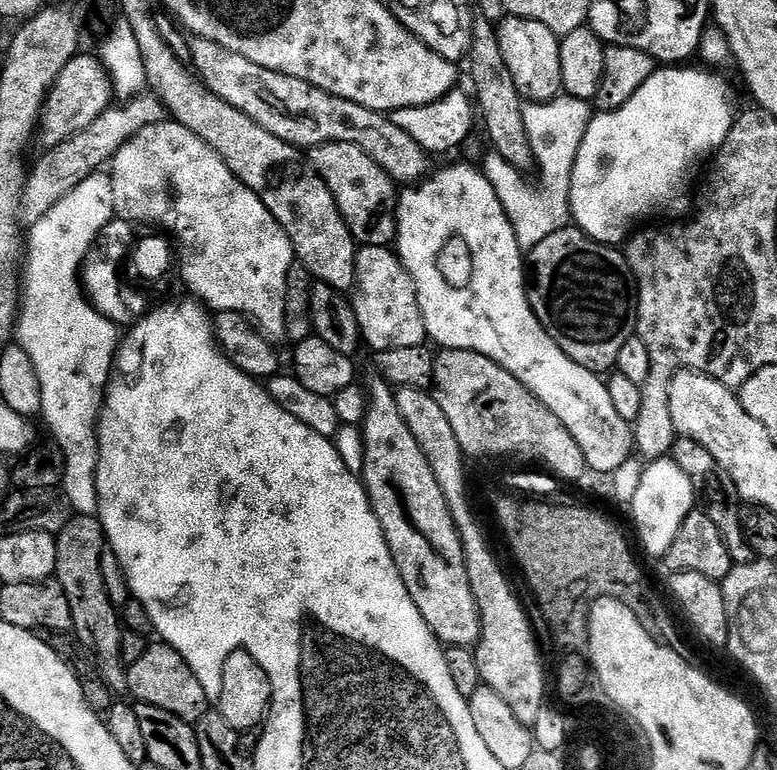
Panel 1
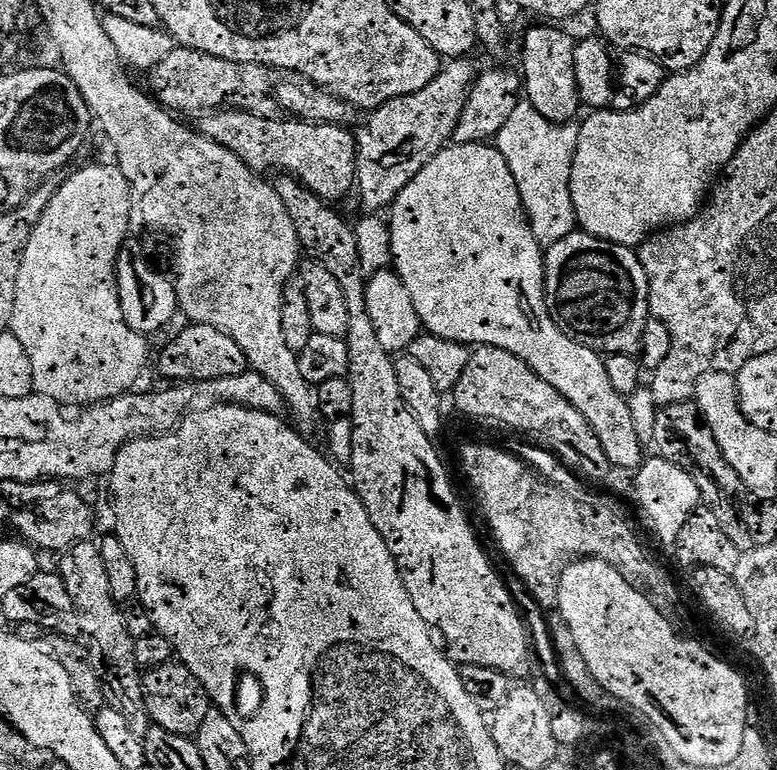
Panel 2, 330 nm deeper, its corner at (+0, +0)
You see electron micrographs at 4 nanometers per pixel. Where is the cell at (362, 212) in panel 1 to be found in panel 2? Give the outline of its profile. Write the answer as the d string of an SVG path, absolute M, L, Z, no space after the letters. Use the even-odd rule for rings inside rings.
M231 110L223 111L221 114L212 114L203 121L204 129L202 129L203 135L215 144L219 144L221 147L228 149L228 151L233 152L248 169L256 174L265 174L264 172L280 172L276 174L283 174L285 177L297 180L297 182L302 185L303 188L308 189L308 191L313 192L320 200L325 202L333 202L332 200L340 200L348 191L353 191L356 182L356 141L354 139L353 133L350 131L346 132L342 128L338 128L335 123L321 122L318 124L309 124L307 122L288 122L292 124L275 124L272 120L264 120L268 118L261 118L256 114L249 114L247 112L234 112Z

